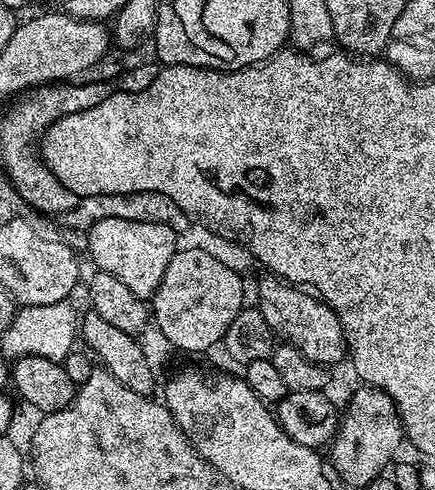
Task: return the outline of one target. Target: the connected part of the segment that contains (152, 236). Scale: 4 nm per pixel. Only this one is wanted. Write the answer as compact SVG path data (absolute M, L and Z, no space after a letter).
M105 217L105 221L97 221L86 232L85 238L87 251L96 263L94 266L119 278L145 301L150 300L161 285L161 277L165 277L165 269L169 269L169 261L173 261L177 250L177 234L169 225L131 221L125 217Z

